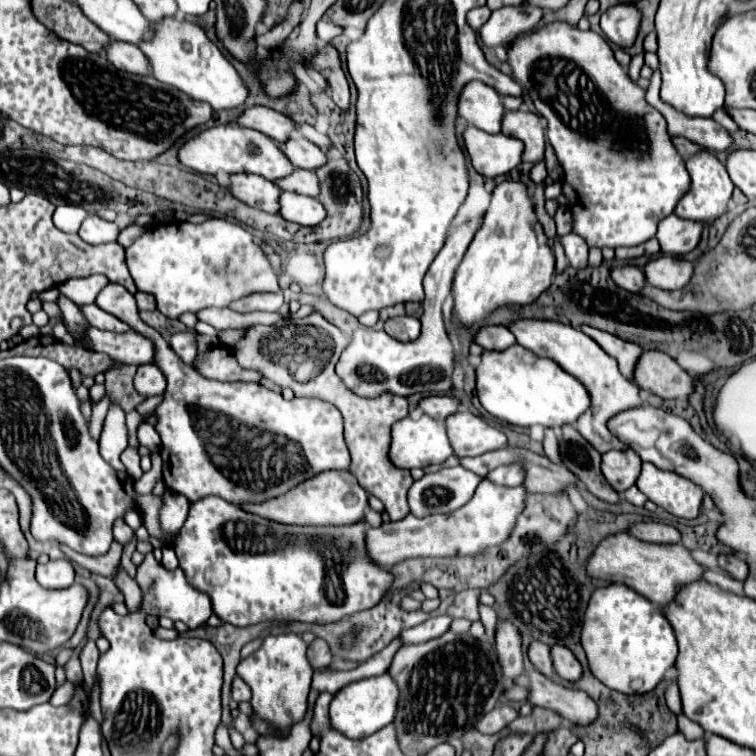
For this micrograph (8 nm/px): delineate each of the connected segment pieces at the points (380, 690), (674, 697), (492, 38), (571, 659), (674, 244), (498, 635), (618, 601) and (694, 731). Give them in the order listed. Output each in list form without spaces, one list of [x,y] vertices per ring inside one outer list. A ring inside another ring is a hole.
[[[389,674],[351,682],[349,686],[341,688],[331,702],[331,708],[329,708],[331,724],[345,736],[351,739],[361,739],[391,724],[395,720],[397,704],[399,704],[399,686],[395,684],[395,680],[391,680]]]
[[[671,682],[671,684],[667,686],[665,700],[667,700],[667,706],[669,706],[675,714],[681,712],[681,696],[679,696],[679,686],[677,686],[677,682]]]
[[[531,4],[521,8],[505,6],[491,14],[491,18],[481,26],[479,36],[487,48],[507,48],[521,34],[531,32],[539,24],[541,16],[541,8]]]
[[[553,646],[553,648],[551,648],[551,656],[553,656],[555,672],[557,672],[563,680],[575,682],[575,680],[579,680],[579,676],[583,676],[581,664],[579,664],[579,660],[573,656],[573,652],[571,652],[569,648]]]
[[[667,216],[659,222],[659,230],[657,230],[657,240],[661,244],[661,252],[663,254],[675,254],[675,256],[683,256],[687,252],[691,252],[699,238],[701,238],[701,222],[691,222],[691,220],[683,220],[679,216]]]
[[[499,620],[495,632],[495,650],[505,678],[517,680],[523,674],[523,652],[521,632],[515,628],[515,624],[511,624],[511,620]]]
[[[611,584],[605,588],[597,588],[591,596],[583,630],[581,630],[581,644],[589,660],[591,672],[609,688],[619,690],[623,694],[645,694],[651,692],[661,680],[663,672],[671,668],[677,660],[677,638],[673,628],[659,606],[649,602],[645,596],[633,592],[633,588],[625,584]]]
[[[683,713],[677,717],[677,722],[678,729],[685,734],[685,737],[688,740],[695,740],[704,737],[705,732],[701,726],[695,725],[697,723],[687,718]]]

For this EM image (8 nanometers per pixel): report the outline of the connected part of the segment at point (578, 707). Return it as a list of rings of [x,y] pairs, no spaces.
[[[529,670],[525,676],[529,678],[529,704],[555,710],[577,724],[589,724],[597,718],[597,706],[585,692],[563,688],[537,670]]]

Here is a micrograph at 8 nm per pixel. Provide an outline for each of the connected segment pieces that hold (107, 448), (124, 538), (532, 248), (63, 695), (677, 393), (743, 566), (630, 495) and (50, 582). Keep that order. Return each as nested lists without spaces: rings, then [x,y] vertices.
[[[111,404],[103,430],[101,430],[101,438],[99,438],[101,456],[113,468],[125,470],[119,460],[119,454],[125,450],[127,444],[129,444],[129,436],[127,436],[127,426],[125,426],[125,412],[117,404]]]
[[[117,519],[113,525],[113,537],[116,541],[125,545],[134,535],[134,531],[127,526],[124,519]]]
[[[501,182],[493,190],[491,204],[483,218],[481,228],[477,230],[473,242],[469,244],[461,264],[457,266],[453,278],[453,316],[463,328],[471,328],[477,322],[483,322],[495,310],[509,304],[533,304],[553,282],[555,256],[547,246],[547,236],[533,212],[533,202],[527,196],[527,188],[521,182]]]
[[[65,680],[65,684],[61,684],[61,686],[55,690],[55,694],[51,696],[51,700],[49,700],[49,702],[51,702],[53,706],[69,704],[69,700],[73,700],[75,692],[77,692],[77,684],[75,684],[75,682],[71,682],[71,680]]]
[[[643,352],[635,368],[635,384],[649,388],[663,400],[689,398],[695,392],[693,378],[667,354]]]
[[[719,554],[717,560],[719,560],[719,566],[723,570],[727,570],[735,580],[745,580],[747,578],[747,572],[749,572],[747,562],[741,560],[739,556],[735,556],[735,554]]]
[[[636,485],[627,489],[623,493],[623,498],[627,500],[627,502],[635,504],[635,506],[645,506],[645,502],[647,502],[647,496],[645,496],[645,494],[643,494]]]
[[[49,560],[47,564],[37,566],[37,582],[43,588],[69,588],[73,584],[73,566],[69,560]]]

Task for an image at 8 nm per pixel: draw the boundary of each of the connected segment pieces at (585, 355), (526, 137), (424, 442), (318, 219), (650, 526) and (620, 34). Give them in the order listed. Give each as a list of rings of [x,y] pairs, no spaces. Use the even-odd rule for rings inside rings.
[[[519,320],[515,324],[509,326],[511,332],[515,334],[517,342],[521,346],[525,346],[527,350],[551,358],[555,360],[565,372],[569,372],[571,376],[575,376],[579,382],[585,384],[585,388],[591,394],[591,408],[585,416],[581,416],[581,420],[577,422],[577,430],[585,436],[585,440],[599,452],[605,454],[609,450],[617,450],[617,448],[625,448],[615,436],[611,436],[611,432],[607,430],[607,420],[611,416],[615,416],[621,410],[627,408],[635,408],[641,406],[641,398],[639,398],[639,388],[631,382],[625,380],[617,368],[617,362],[605,354],[601,350],[601,346],[591,340],[587,334],[583,334],[581,330],[563,326],[559,322],[547,322],[547,320]]]
[[[515,110],[515,112],[507,112],[503,116],[503,128],[501,132],[505,136],[513,136],[519,138],[525,144],[525,152],[523,152],[523,162],[529,164],[537,164],[545,160],[545,130],[541,126],[541,118],[533,112],[523,112],[523,110]]]
[[[421,414],[419,418],[403,418],[393,426],[391,432],[391,450],[389,458],[397,468],[427,468],[431,464],[443,464],[449,456],[453,456],[451,442],[447,440],[447,428],[445,422],[439,422],[427,414]]]
[[[283,192],[279,214],[285,220],[301,224],[301,226],[317,226],[325,220],[327,210],[323,208],[323,204],[319,204],[317,198],[299,196],[299,194],[293,194],[293,192]]]
[[[647,522],[647,524],[635,524],[631,528],[631,534],[643,542],[653,542],[653,544],[675,544],[681,540],[681,534],[677,528],[659,524],[659,522]]]
[[[617,4],[601,14],[603,34],[621,48],[629,48],[639,30],[641,14],[633,4]]]

